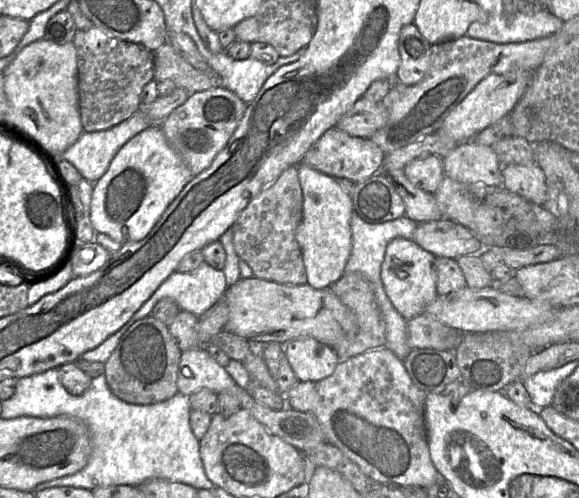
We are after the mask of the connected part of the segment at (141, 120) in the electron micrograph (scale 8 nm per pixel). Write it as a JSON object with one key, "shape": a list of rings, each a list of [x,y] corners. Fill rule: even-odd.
{"shape":[[[138,110],[121,123],[101,131],[84,131],[79,139],[65,150],[61,157],[72,163],[83,178],[91,183],[97,182],[107,171],[117,152],[135,135],[155,124],[144,110]]]}

